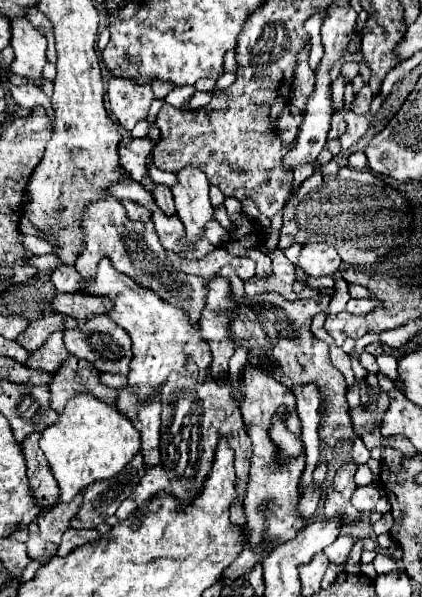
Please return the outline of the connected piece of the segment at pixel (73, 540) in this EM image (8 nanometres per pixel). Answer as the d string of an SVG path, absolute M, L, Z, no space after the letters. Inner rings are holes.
M68 529L64 535L62 535L62 543L60 543L60 549L58 549L58 555L66 557L72 549L76 547L84 547L84 545L90 545L90 543L96 543L100 537L98 537L98 531L96 529L88 529L88 531L78 531L78 529Z

